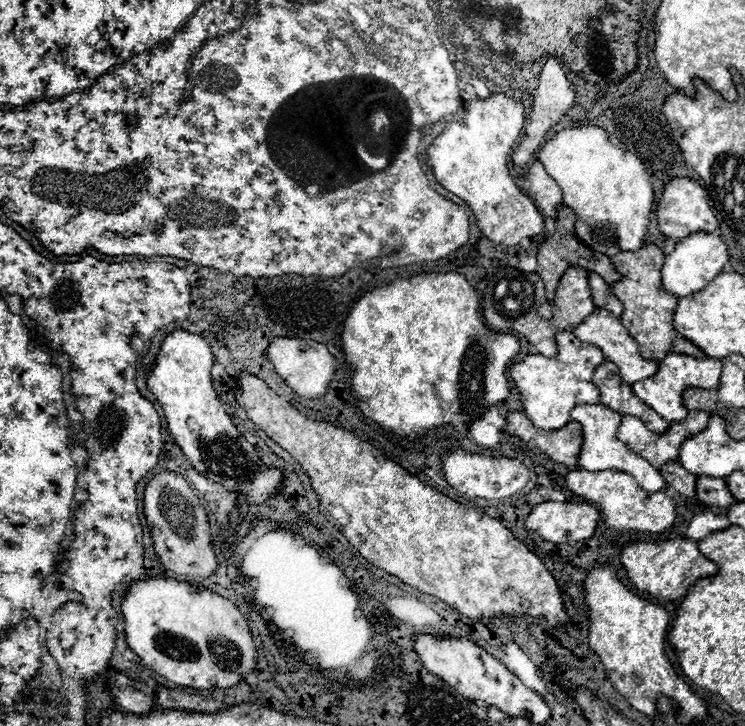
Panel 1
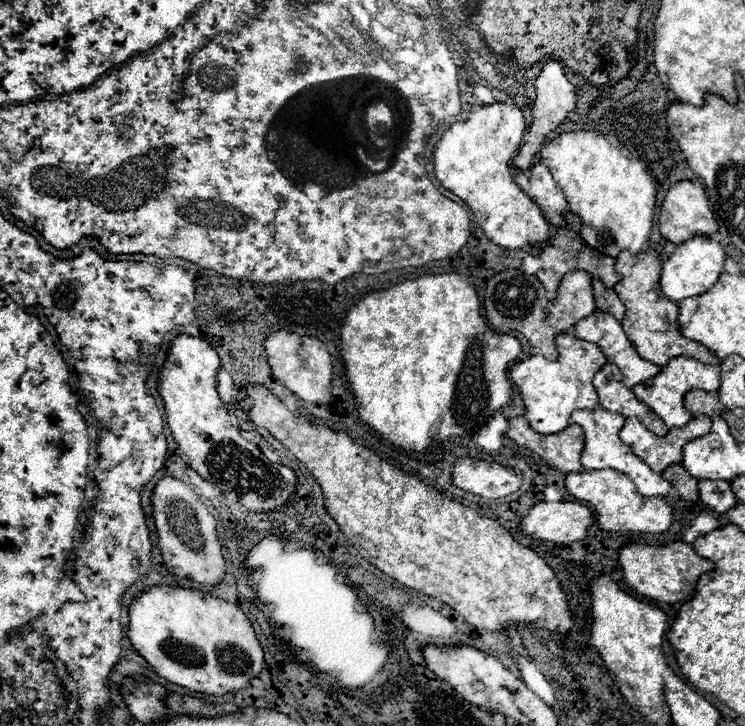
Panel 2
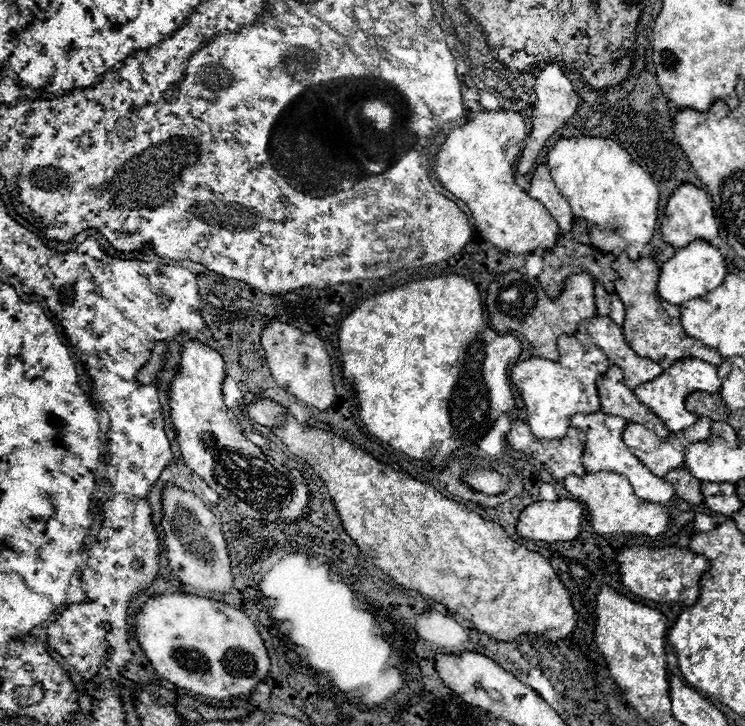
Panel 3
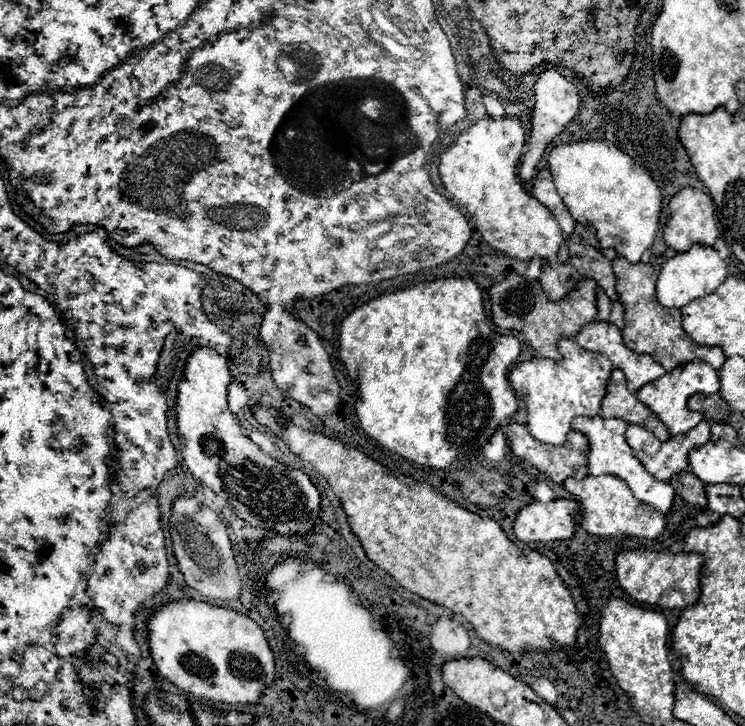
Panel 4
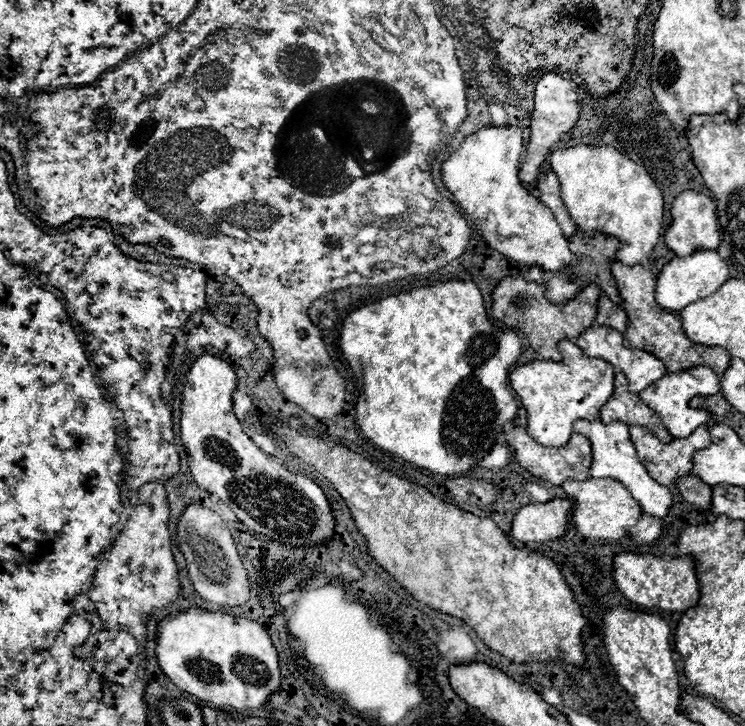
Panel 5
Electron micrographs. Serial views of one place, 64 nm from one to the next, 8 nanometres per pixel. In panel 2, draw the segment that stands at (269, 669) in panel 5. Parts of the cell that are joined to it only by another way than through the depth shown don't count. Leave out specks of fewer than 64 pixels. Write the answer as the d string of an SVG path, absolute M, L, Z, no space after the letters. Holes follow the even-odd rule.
M154 584L132 600L128 608L128 620L128 640L152 666L152 670L168 682L190 688L194 692L224 696L226 692L242 690L264 668L264 654L246 614L238 606L208 592L170 584Z

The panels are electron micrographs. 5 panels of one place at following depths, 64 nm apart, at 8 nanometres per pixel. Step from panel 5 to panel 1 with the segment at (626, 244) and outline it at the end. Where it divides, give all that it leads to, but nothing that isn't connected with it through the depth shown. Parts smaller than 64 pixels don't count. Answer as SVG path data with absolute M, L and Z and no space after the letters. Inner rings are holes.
M598 126L564 128L540 148L536 158L558 182L564 206L576 212L576 236L588 248L614 256L644 246L654 202L652 180L638 156L624 150L614 136Z

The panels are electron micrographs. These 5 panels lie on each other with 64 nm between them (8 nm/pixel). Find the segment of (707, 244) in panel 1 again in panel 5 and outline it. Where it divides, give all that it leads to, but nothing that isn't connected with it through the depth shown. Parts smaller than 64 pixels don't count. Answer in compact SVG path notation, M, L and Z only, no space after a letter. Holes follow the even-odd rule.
M698 250L684 258L672 258L658 274L656 302L668 310L682 310L688 304L714 294L728 280L728 264L718 256L716 250Z

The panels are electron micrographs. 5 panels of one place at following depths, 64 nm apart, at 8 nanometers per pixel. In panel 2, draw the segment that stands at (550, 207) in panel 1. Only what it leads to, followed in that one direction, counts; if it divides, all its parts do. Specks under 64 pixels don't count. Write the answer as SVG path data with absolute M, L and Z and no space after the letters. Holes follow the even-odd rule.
M548 60L536 80L536 100L534 100L534 106L532 106L532 122L530 126L526 128L526 136L524 136L524 142L516 154L516 158L512 160L516 168L520 170L526 170L532 166L532 160L536 156L536 152L542 148L542 144L546 142L546 134L552 132L554 128L558 128L566 114L570 110L576 108L576 92L574 92L574 84L564 76L564 70L562 70L562 64L556 62L556 60ZM540 162L530 168L530 192L528 196L540 206L544 216L554 224L554 226L564 226L562 212L568 210L568 202L550 176L548 168L542 166Z

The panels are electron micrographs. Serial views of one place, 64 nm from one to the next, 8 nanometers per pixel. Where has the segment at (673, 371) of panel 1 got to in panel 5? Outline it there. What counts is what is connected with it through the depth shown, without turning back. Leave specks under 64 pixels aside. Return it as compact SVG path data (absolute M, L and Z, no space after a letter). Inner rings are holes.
M696 366L696 368L688 368L686 372L668 372L664 378L660 378L656 384L650 384L650 388L644 388L644 392L640 392L640 400L652 408L664 422L666 430L674 436L674 438L684 438L690 436L698 426L710 424L710 414L702 412L702 410L692 410L688 406L690 398L694 396L712 396L720 392L720 376L716 372L712 372L712 368L708 366Z

